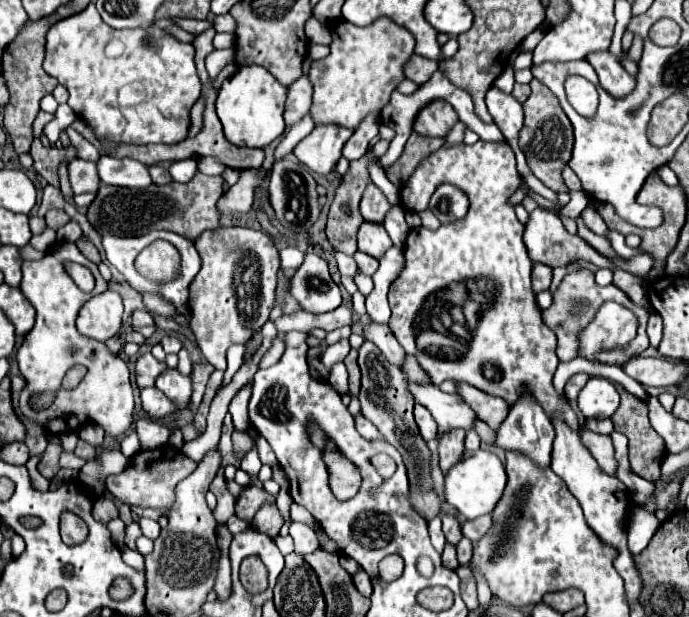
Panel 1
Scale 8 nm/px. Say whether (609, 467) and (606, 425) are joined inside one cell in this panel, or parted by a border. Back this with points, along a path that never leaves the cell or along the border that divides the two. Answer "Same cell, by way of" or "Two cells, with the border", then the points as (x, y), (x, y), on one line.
Two cells, with the border (585, 429), (591, 430), (592, 432), (597, 432), (598, 434), (610, 435)

